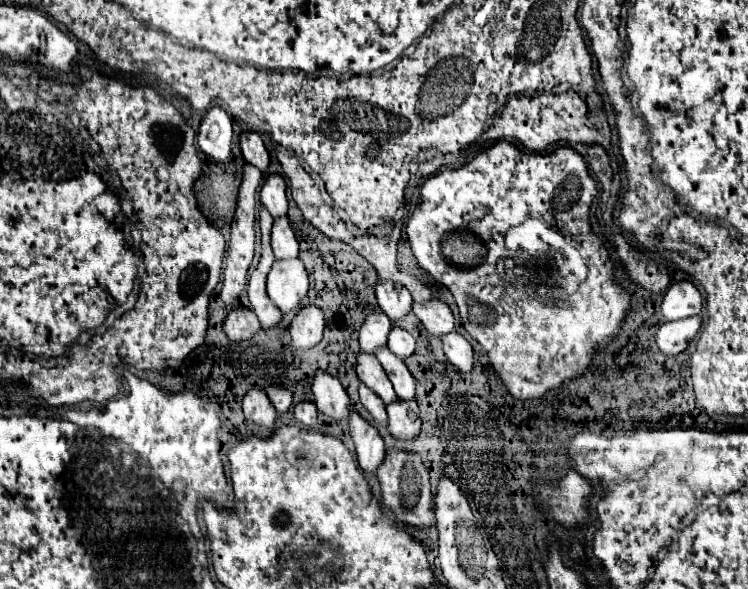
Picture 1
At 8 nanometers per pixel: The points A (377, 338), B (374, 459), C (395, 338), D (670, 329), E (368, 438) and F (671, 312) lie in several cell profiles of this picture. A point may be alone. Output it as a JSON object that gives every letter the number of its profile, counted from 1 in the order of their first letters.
{"A":1,"B":2,"C":3,"D":4,"E":2,"F":5}

